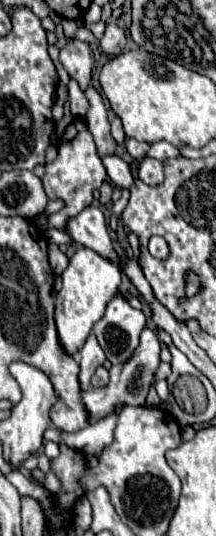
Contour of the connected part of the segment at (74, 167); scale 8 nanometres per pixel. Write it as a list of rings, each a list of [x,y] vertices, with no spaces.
[[[77,119],[65,129],[65,135],[59,143],[59,155],[53,163],[45,165],[45,175],[43,175],[43,189],[49,199],[63,199],[67,205],[63,211],[53,213],[47,217],[49,228],[65,229],[65,223],[69,217],[75,217],[79,211],[91,205],[93,201],[93,189],[97,189],[103,181],[107,179],[107,171],[101,163],[101,157],[95,149],[95,143],[91,139],[91,133],[87,131],[87,125]]]

